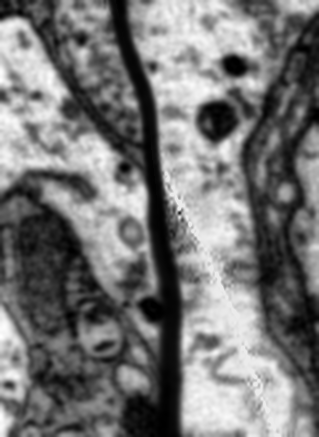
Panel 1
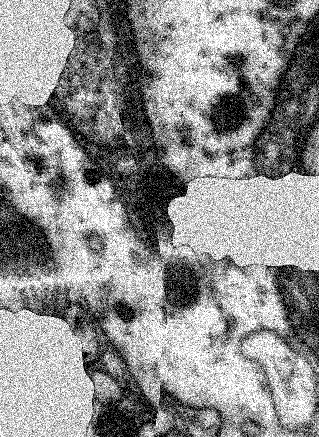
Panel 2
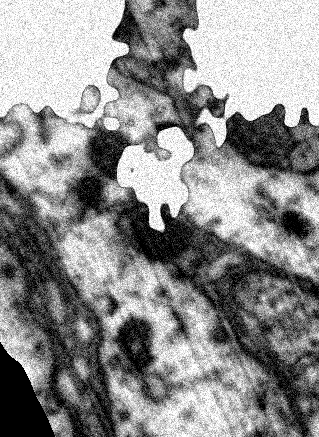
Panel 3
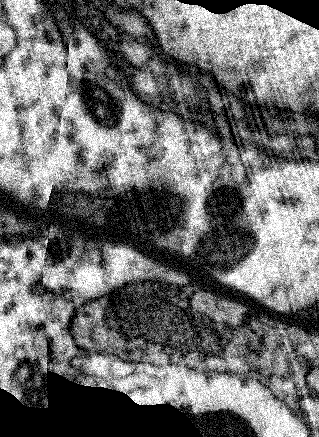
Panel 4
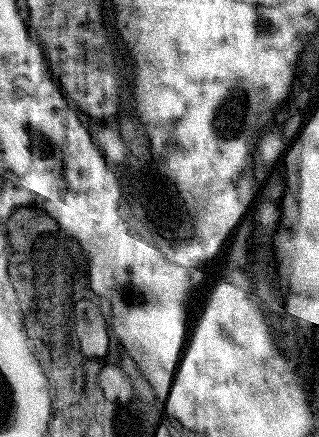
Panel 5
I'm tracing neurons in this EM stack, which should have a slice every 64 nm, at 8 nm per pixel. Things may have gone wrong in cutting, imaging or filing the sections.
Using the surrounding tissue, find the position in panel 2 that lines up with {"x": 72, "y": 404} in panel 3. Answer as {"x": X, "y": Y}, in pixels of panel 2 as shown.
{"x": 314, "y": 85}

